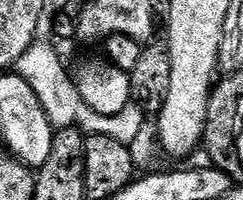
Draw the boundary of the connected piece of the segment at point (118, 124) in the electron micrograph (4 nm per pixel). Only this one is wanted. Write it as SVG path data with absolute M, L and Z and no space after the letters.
M51 43L31 44L25 51L25 55L21 55L17 64L17 72L25 79L25 83L29 83L29 87L33 87L33 95L41 99L41 107L51 126L56 130L78 127L84 134L117 139L117 143L131 146L144 123L143 110L138 109L134 103L127 105L119 114L113 115L98 114L97 111L91 110L77 93L68 66L63 66L58 51L47 44Z

